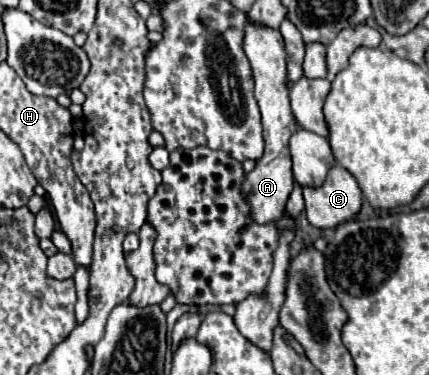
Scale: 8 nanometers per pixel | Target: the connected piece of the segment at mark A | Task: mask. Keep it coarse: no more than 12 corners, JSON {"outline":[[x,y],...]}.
{"outline":[[246,22],[266,150],[246,174],[250,218],[282,216],[292,190],[286,52],[276,28]]}

